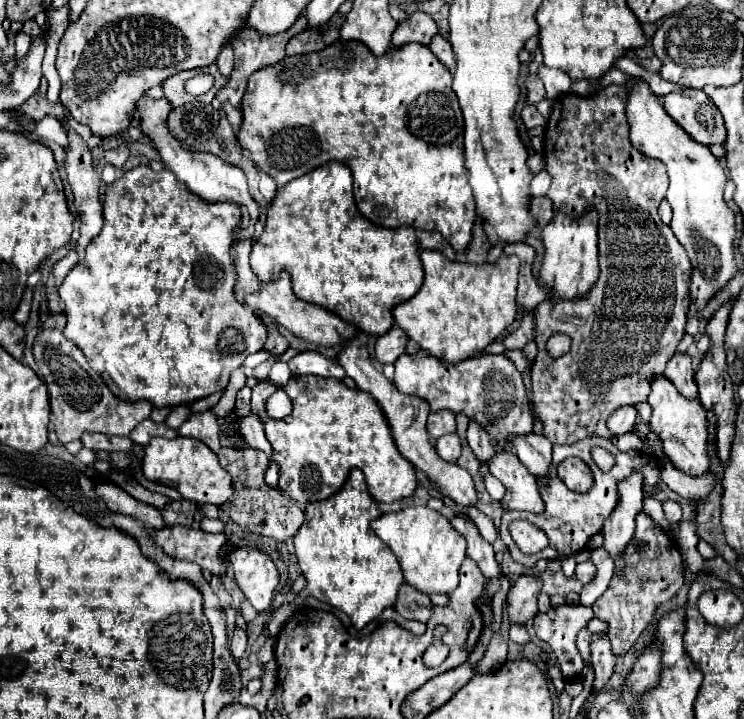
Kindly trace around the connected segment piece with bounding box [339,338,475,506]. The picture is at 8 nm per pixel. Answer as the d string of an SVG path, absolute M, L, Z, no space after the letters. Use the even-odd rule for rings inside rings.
M353 338L351 342L345 342L343 344L343 350L339 354L339 364L345 368L347 376L351 376L357 384L359 390L363 392L369 392L377 404L383 408L383 414L387 418L387 424L391 428L391 436L395 440L395 446L397 450L421 472L425 472L433 482L439 484L439 490L441 494L453 498L455 502L459 504L465 504L465 506L471 506L475 504L475 482L473 478L469 476L469 472L457 464L451 464L451 462L445 462L443 458L439 458L439 454L435 452L435 448L431 446L429 442L429 436L427 436L427 430L425 430L425 424L427 424L427 416L429 416L429 404L427 400L419 398L419 396L407 396L407 394L401 394L393 382L389 382L383 372L379 372L373 364L371 364L371 358L369 358L369 352L367 352L367 346L361 338Z

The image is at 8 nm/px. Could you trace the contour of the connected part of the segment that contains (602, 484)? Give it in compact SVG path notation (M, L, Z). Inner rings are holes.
M599 436L583 438L583 440L579 440L577 444L569 444L569 446L553 446L553 462L555 462L555 464L561 462L561 460L565 460L567 456L579 456L579 458L591 468L591 472L593 472L593 486L591 486L585 494L549 496L549 474L547 474L543 480L539 480L539 494L541 494L543 504L545 504L545 510L543 510L541 514L521 512L521 510L507 510L507 512L503 514L503 518L501 518L503 540L505 540L507 546L513 546L513 560L519 562L519 564L523 564L523 566L527 566L527 568L533 568L535 562L541 558L555 560L561 559L563 556L573 556L573 554L581 552L581 550L587 546L589 538L591 538L593 534L601 532L605 518L613 512L615 502L619 500L617 482L623 480L623 478L627 478L633 470L641 470L641 472L643 472L643 476L645 476L645 490L647 490L647 492L653 492L653 488L655 488L655 484L659 482L659 476L661 476L661 474L659 474L659 464L657 464L649 454L645 454L645 452L635 452L635 450L631 450L631 452L621 452L621 450L619 450L617 446L613 446L607 438L599 438ZM593 444L597 444L597 446L605 448L605 450L609 450L611 454L615 454L615 460L617 460L617 462L615 462L615 466L613 466L609 472L601 472L601 470L595 466L595 462L593 462L593 458L591 458L591 454L589 454L589 450L591 450ZM513 520L529 520L529 522L535 522L535 526L539 526L539 528L547 534L549 539L548 546L543 549L540 554L533 554L533 556L523 554L523 552L519 550L519 546L513 542L511 534L509 534L509 524L511 524Z

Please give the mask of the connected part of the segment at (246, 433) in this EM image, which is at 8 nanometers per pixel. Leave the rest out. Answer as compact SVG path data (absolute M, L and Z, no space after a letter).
M243 416L239 420L235 420L235 426L237 428L237 434L243 438L243 442L251 448L257 448L257 450L263 450L267 454L267 458L271 458L271 444L267 442L265 438L265 432L263 432L263 424L259 424L259 418L257 416Z

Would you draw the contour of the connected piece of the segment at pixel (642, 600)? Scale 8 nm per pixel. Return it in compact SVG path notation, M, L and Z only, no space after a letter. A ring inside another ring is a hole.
M639 512L635 536L627 546L627 552L623 552L623 556L625 556L625 568L619 572L619 576L613 576L605 594L597 598L597 602L593 604L595 614L599 614L601 620L609 624L609 640L615 656L627 654L627 650L635 644L639 634L653 620L655 608L671 600L679 592L685 576L677 544L645 512Z

